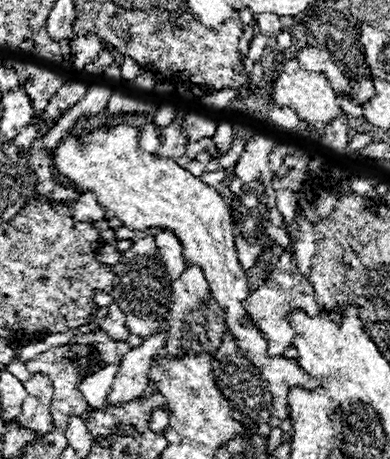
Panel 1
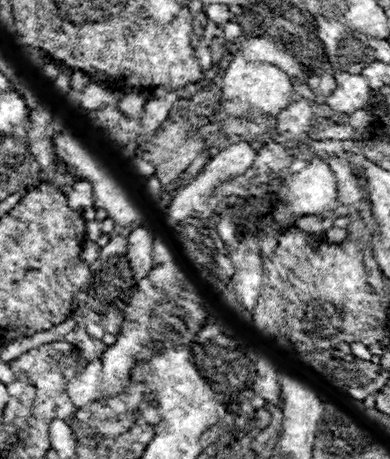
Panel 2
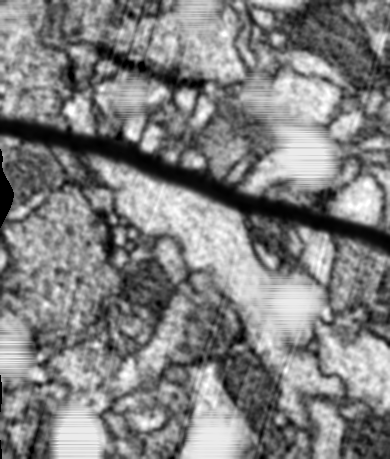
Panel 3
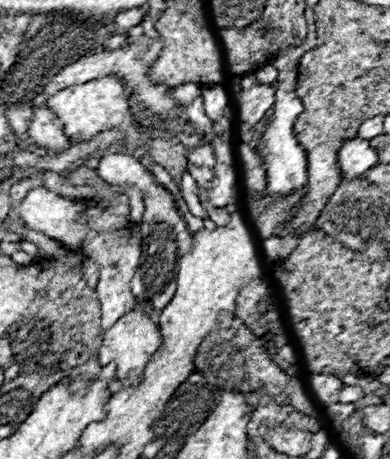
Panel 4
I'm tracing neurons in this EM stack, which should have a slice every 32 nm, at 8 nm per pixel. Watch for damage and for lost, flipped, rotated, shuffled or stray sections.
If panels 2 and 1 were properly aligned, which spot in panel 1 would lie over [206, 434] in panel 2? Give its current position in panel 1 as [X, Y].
[224, 448]

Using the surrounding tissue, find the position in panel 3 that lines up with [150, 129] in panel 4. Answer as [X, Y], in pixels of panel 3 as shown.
[247, 127]

